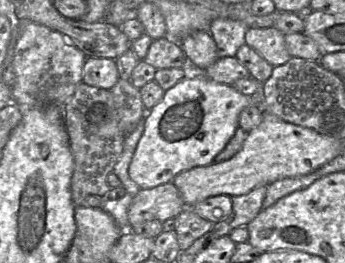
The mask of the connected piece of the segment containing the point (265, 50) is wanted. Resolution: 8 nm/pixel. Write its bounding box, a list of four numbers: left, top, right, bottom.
[245,28,291,67]

